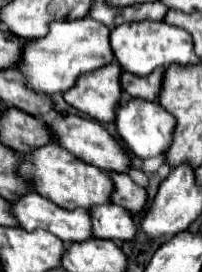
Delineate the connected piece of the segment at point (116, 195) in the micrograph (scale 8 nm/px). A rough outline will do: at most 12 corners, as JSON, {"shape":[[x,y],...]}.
{"shape":[[109,172],[113,204],[137,214],[147,204],[147,190],[129,174]]}

